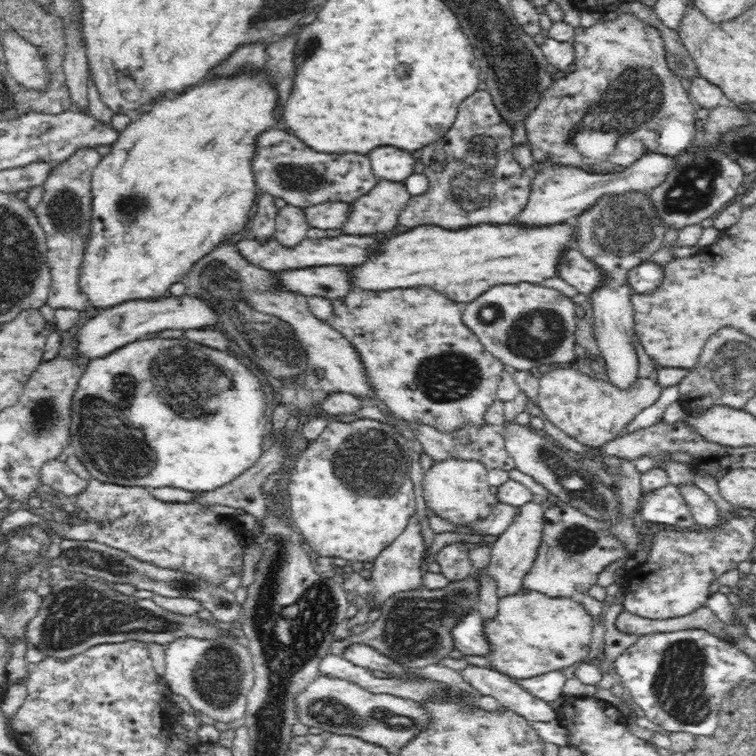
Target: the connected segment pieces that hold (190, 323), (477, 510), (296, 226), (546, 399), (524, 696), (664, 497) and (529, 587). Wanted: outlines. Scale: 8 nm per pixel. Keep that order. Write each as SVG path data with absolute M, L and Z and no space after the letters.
M180 296L180 298L162 298L158 300L130 300L118 306L102 309L88 318L78 331L77 349L79 356L86 361L108 356L111 352L146 338L146 334L161 330L192 330L192 328L212 328L218 324L218 313L206 300L198 296Z
M450 458L436 461L423 475L422 494L424 502L436 516L452 522L459 528L484 520L499 503L494 488L489 484L488 470L477 460Z
M287 204L279 210L273 237L286 248L294 248L307 237L308 221L302 208Z
M544 368L539 378L537 404L542 409L543 418L550 420L564 434L587 447L600 448L619 438L625 426L639 412L658 400L662 389L650 377L638 377L630 388L620 390L612 383L592 378L572 368Z
M469 665L459 672L483 696L492 696L502 707L524 717L528 722L550 722L556 710L550 704L526 692L512 678L496 670Z
M672 483L652 492L646 491L640 500L643 503L638 510L645 521L680 526L684 530L694 526L694 517L680 489Z
M554 504L552 508L546 508L543 514L542 540L539 544L537 555L530 570L524 575L521 592L540 592L546 596L571 597L574 593L586 593L596 580L600 572L610 563L620 557L626 558L632 552L613 535L610 524L601 520L594 520L590 515L568 504Z

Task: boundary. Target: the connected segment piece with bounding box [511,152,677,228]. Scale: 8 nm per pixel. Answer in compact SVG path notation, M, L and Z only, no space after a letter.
M644 154L632 166L618 173L602 174L593 171L584 171L575 167L562 167L554 163L540 163L542 172L534 174L531 180L531 194L529 204L520 212L512 224L536 228L536 226L550 226L550 224L566 223L572 217L580 217L592 209L598 200L602 201L612 196L640 191L648 193L666 181L668 174L677 166L677 157L662 154Z

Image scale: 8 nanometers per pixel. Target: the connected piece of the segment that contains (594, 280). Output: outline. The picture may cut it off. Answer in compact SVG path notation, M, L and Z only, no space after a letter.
M566 248L558 260L558 276L589 297L604 282L602 269L574 248Z

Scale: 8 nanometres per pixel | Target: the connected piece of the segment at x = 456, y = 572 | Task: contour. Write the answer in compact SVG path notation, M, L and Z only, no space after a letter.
M454 542L443 546L434 556L440 565L440 572L451 582L468 578L475 568L468 557L466 542Z

